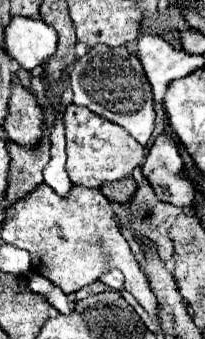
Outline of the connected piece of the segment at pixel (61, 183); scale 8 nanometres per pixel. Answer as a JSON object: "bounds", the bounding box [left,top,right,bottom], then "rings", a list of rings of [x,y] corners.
{"bounds":[44,86,72,196],"rings":[[[68,86],[62,94],[60,94],[60,106],[58,106],[58,114],[54,120],[54,126],[50,130],[50,162],[44,168],[44,182],[58,192],[60,196],[66,196],[72,182],[66,176],[66,140],[64,140],[64,110],[72,104],[72,88]]]}

